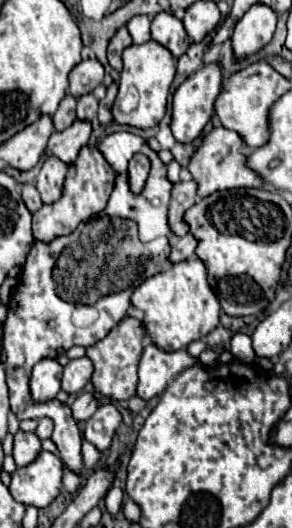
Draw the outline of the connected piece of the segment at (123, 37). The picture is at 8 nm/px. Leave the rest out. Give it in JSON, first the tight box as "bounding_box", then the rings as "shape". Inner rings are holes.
{"bounding_box":[108,28,132,70],"shape":[[[120,28],[114,36],[112,36],[112,40],[110,40],[110,44],[108,44],[108,62],[110,62],[110,66],[114,68],[114,70],[122,70],[122,50],[126,48],[126,46],[130,46],[132,44],[132,36],[130,36],[130,32],[128,32],[128,28]]]}

